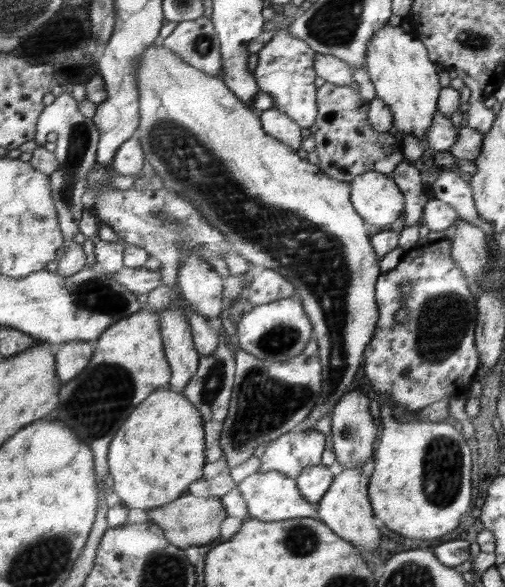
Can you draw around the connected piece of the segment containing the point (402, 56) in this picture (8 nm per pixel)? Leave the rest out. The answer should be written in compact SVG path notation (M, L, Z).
M401 26L381 28L367 50L365 62L367 74L375 87L376 96L382 98L387 108L393 112L393 127L402 140L405 136L419 137L422 146L426 147L425 134L431 128L433 116L439 111L438 100L439 78L437 68L428 56L427 46L420 40L403 32Z

